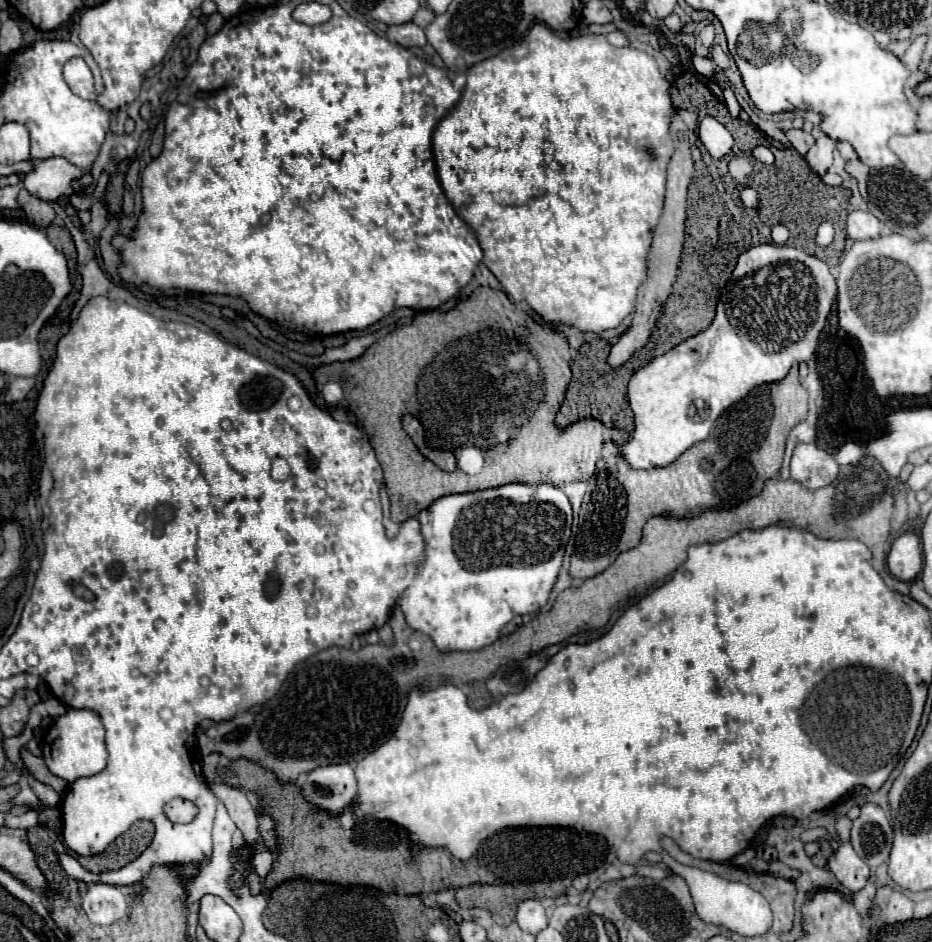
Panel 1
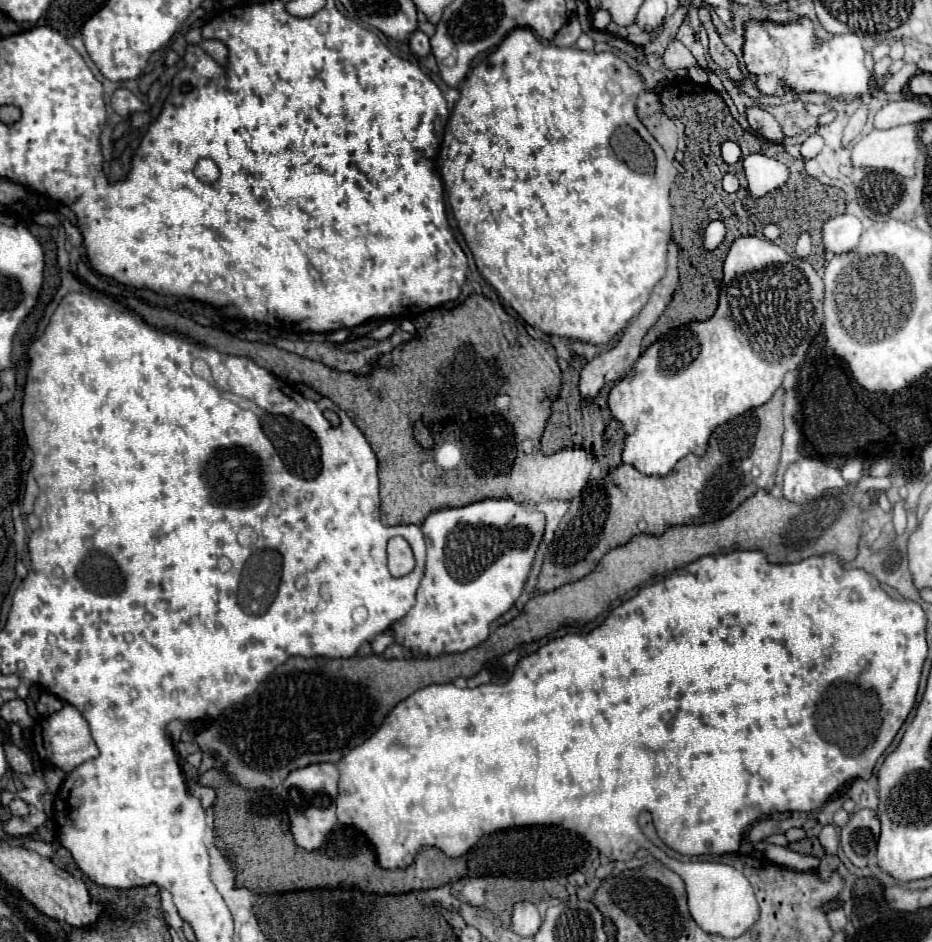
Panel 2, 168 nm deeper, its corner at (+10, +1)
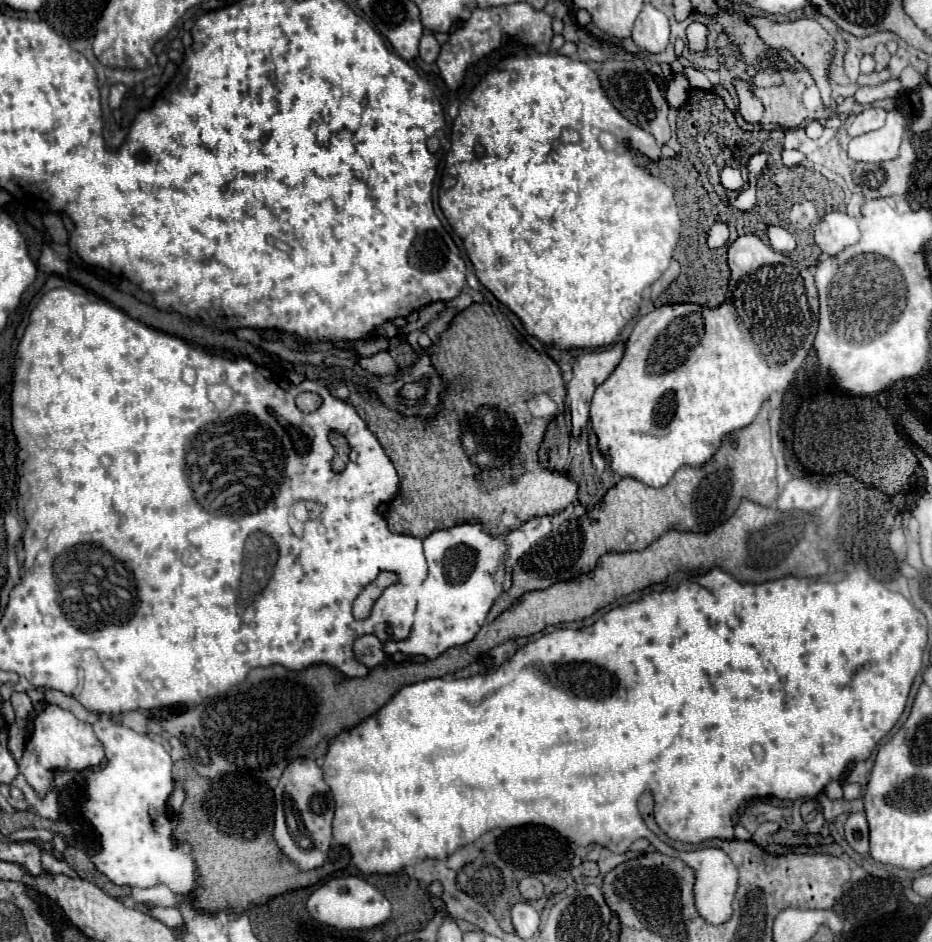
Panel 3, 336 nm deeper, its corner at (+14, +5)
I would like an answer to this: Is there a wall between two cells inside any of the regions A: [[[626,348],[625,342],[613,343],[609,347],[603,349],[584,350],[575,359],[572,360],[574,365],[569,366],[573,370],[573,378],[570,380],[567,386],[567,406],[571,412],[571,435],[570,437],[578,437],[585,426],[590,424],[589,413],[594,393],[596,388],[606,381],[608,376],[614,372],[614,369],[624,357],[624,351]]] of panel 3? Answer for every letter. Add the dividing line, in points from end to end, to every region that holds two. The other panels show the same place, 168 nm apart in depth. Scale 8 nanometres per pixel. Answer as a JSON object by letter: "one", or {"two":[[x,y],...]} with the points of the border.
{"A":"one"}

